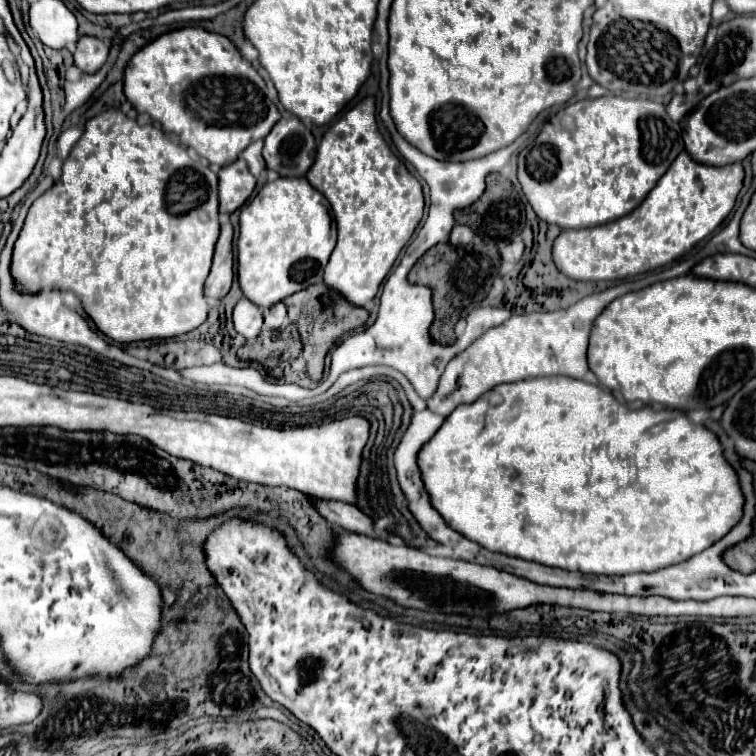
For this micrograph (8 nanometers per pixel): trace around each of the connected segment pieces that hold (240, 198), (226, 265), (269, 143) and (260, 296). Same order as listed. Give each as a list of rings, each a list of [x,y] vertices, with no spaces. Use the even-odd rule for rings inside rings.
[[[242,158],[224,166],[218,172],[218,178],[220,178],[220,212],[228,214],[238,210],[248,200],[248,196],[254,192],[256,186],[256,178],[250,174]]]
[[[230,222],[222,224],[220,238],[216,242],[216,252],[214,252],[214,262],[210,276],[204,286],[204,294],[210,300],[220,300],[228,294],[230,284],[234,280],[234,254],[232,254],[232,238],[234,238],[234,228]]]
[[[280,118],[264,142],[266,166],[280,176],[304,176],[316,158],[312,132],[296,118]]]
[[[278,178],[264,184],[240,214],[238,282],[244,296],[264,310],[318,282],[336,239],[332,208],[306,178]]]

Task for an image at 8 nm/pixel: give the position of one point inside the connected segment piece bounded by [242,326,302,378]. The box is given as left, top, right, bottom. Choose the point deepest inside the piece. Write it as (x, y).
(275, 350)

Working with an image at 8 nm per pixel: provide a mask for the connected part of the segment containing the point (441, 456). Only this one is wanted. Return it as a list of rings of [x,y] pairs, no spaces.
[[[568,376],[552,378],[528,378],[512,384],[500,384],[482,394],[472,404],[458,406],[448,418],[446,424],[432,436],[432,440],[422,448],[418,456],[418,466],[422,470],[424,486],[432,498],[434,508],[442,518],[460,534],[470,540],[484,544],[488,550],[518,556],[524,560],[540,562],[546,566],[556,566],[564,570],[578,570],[584,574],[632,574],[632,572],[654,572],[664,566],[680,564],[694,554],[712,546],[718,538],[726,536],[742,518],[742,488],[738,484],[738,474],[724,458],[724,450],[714,432],[704,424],[694,424],[686,412],[674,410],[654,410],[650,406],[632,410],[624,404],[618,404],[610,390],[602,390],[596,384],[584,380],[574,380]]]

